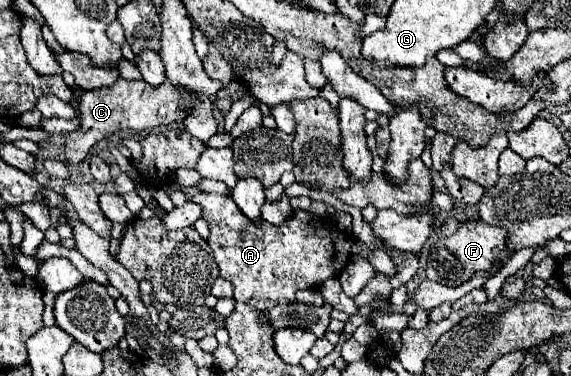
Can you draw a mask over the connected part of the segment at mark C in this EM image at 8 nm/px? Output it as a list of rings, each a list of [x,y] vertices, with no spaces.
[[[119,78],[111,88],[99,88],[85,92],[77,104],[77,120],[79,126],[65,136],[63,150],[65,150],[65,162],[67,164],[81,164],[87,154],[97,146],[99,140],[119,132],[119,130],[149,130],[157,126],[169,126],[173,122],[183,120],[183,112],[179,112],[179,98],[181,94],[171,86],[169,80],[165,80],[159,88],[151,88],[145,84],[145,80],[139,82],[127,82]]]

